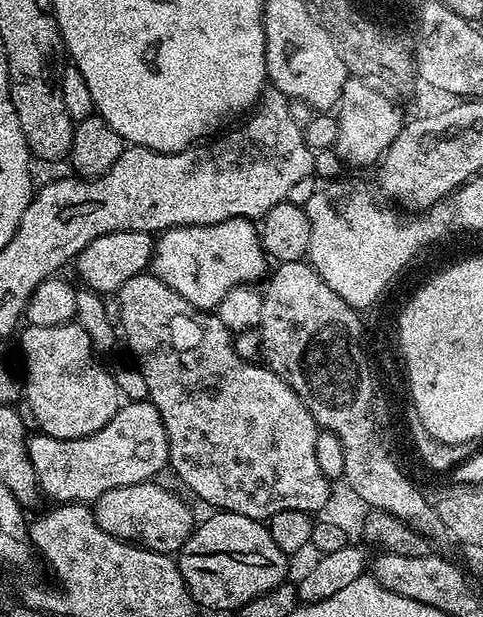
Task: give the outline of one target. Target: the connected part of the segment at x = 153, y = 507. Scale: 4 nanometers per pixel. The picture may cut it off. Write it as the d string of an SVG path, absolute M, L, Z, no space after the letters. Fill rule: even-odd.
M157 482L115 486L115 490L107 490L107 494L103 494L98 500L92 501L91 511L95 522L104 532L114 536L117 540L126 540L128 544L138 544L140 548L146 548L152 552L180 553L181 547L185 545L195 527L195 519L193 520L193 512L189 509L188 502L180 500L175 493L160 488Z

